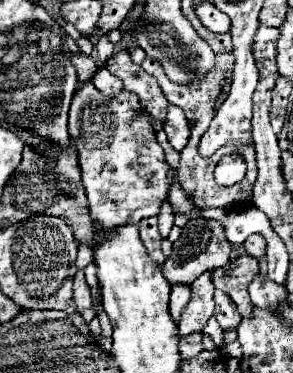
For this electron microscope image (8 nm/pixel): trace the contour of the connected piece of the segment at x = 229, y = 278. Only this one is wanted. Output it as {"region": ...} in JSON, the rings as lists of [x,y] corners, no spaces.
{"region":[[[248,253],[228,261],[228,265],[212,271],[212,283],[216,289],[222,289],[238,307],[242,317],[252,313],[254,305],[248,297],[248,285],[258,275],[258,261]]]}

